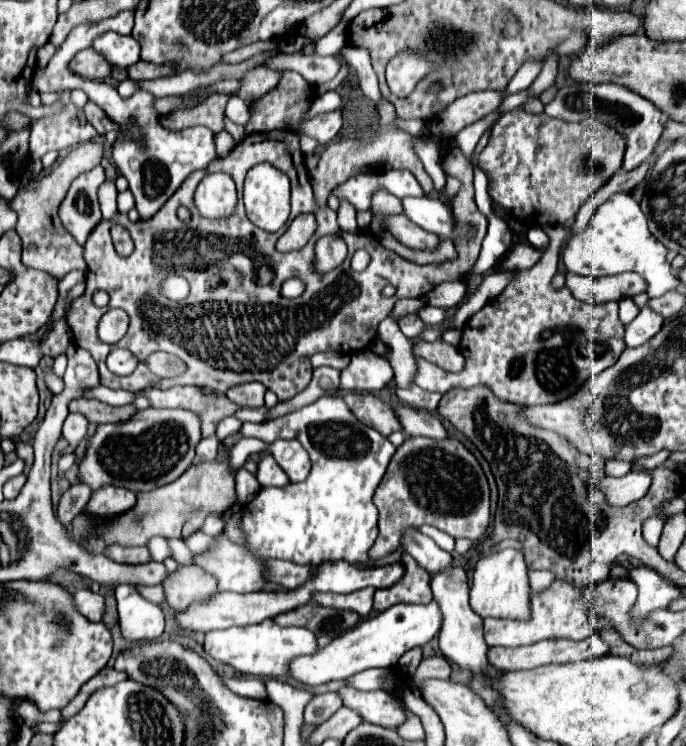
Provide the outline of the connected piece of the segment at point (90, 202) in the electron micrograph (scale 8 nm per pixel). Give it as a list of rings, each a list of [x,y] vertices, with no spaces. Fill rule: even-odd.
[[[100,165],[78,175],[70,185],[68,195],[60,203],[60,221],[80,245],[86,243],[92,227],[96,227],[96,223],[102,219],[96,193],[104,179],[104,169]]]

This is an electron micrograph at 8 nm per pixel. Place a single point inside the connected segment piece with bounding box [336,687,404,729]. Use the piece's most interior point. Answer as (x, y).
(377, 707)

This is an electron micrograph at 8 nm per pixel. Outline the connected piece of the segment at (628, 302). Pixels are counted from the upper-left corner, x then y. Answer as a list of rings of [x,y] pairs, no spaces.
[[[631,297],[620,299],[620,301],[618,301],[618,305],[619,318],[624,325],[628,325],[628,323],[630,323],[630,321],[632,321],[640,311],[640,308],[632,301]]]

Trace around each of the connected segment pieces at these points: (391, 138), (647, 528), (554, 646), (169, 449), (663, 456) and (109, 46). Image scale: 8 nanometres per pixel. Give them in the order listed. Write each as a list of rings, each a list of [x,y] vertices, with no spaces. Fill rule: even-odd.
[[[382,101],[378,105],[378,111],[380,111],[380,127],[378,127],[378,135],[370,141],[370,143],[360,143],[360,141],[336,141],[336,143],[330,143],[324,147],[324,151],[320,153],[320,167],[316,167],[316,171],[310,173],[310,183],[312,183],[312,189],[314,189],[314,195],[316,195],[316,203],[326,205],[326,199],[328,195],[332,193],[332,189],[340,183],[344,183],[348,177],[356,175],[356,173],[384,173],[388,169],[408,169],[416,179],[418,183],[422,185],[422,189],[426,193],[432,193],[434,191],[434,185],[432,185],[432,179],[428,177],[428,173],[424,171],[420,159],[416,157],[414,149],[412,149],[412,135],[404,133],[402,129],[398,129],[394,125],[394,107],[388,103],[388,101]]]
[[[648,519],[648,521],[644,523],[644,539],[646,539],[652,547],[658,545],[662,527],[664,527],[664,521],[662,521],[662,519]]]
[[[590,635],[584,641],[568,641],[568,639],[550,639],[550,641],[540,641],[528,647],[490,647],[488,649],[488,661],[496,671],[516,671],[516,669],[536,669],[540,665],[550,665],[550,663],[570,663],[570,661],[582,661],[582,659],[592,659],[592,657],[602,657],[610,649],[608,643],[600,639],[600,635]]]
[[[144,409],[144,411],[138,411],[130,421],[106,423],[96,427],[94,435],[88,437],[86,453],[78,467],[78,481],[86,483],[92,491],[104,485],[124,487],[134,493],[154,491],[162,485],[176,481],[192,465],[194,447],[198,445],[198,441],[200,441],[200,419],[196,413],[188,409]]]
[[[660,451],[660,453],[656,453],[656,455],[652,455],[652,457],[648,457],[648,459],[636,459],[634,463],[638,463],[638,465],[642,465],[642,467],[646,467],[648,471],[652,471],[652,469],[656,469],[656,467],[660,467],[666,459],[668,459],[668,451]]]
[[[110,31],[96,37],[92,47],[118,69],[126,69],[140,59],[140,43],[132,35],[118,35]]]

